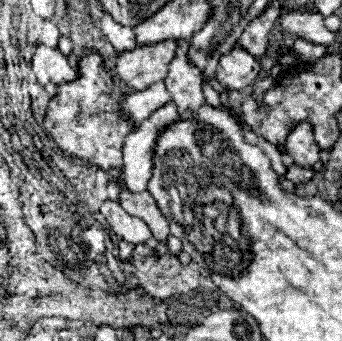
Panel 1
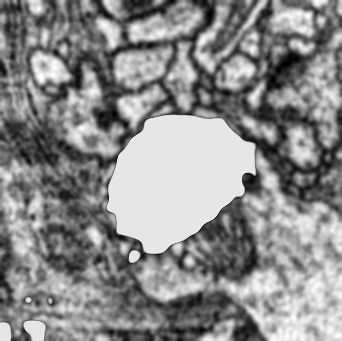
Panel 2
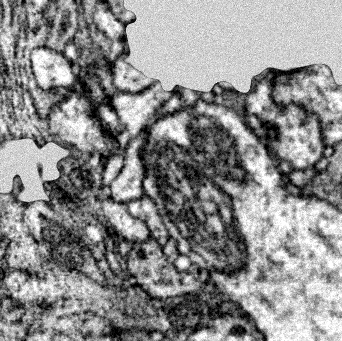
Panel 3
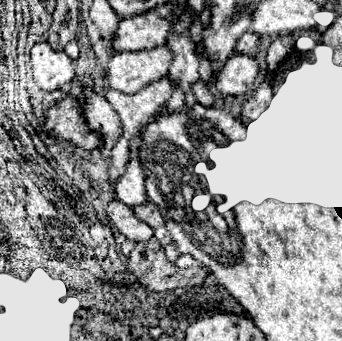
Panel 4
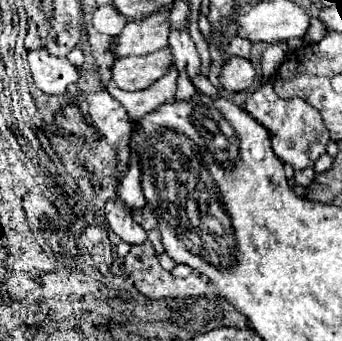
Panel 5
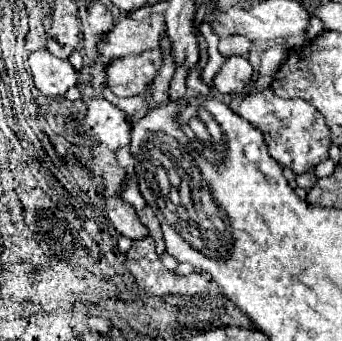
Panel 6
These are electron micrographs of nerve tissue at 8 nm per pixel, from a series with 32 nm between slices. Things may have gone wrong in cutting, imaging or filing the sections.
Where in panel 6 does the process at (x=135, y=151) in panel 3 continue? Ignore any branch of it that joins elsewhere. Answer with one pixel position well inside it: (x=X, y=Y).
(x=131, y=193)

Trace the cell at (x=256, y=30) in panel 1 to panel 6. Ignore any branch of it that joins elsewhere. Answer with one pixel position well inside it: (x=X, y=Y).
(x=231, y=46)

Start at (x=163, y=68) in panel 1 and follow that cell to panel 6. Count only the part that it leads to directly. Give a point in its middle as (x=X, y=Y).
(x=127, y=78)

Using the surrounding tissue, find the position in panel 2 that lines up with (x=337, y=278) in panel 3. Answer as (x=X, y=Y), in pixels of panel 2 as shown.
(x=333, y=281)

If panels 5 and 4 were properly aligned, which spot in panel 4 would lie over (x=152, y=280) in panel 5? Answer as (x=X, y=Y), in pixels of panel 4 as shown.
(x=156, y=273)

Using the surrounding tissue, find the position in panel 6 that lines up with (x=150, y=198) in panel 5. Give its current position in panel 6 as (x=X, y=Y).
(x=149, y=197)

